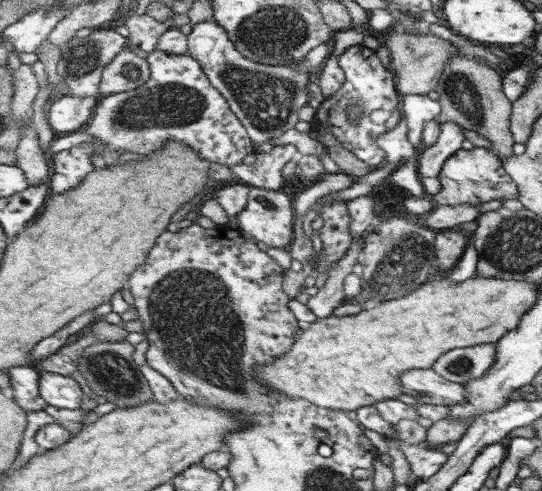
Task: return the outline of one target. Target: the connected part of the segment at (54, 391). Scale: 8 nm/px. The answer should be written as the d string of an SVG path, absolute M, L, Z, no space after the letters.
M55 372L41 373L41 395L47 404L58 408L76 410L83 403L84 389L76 382L74 377Z

